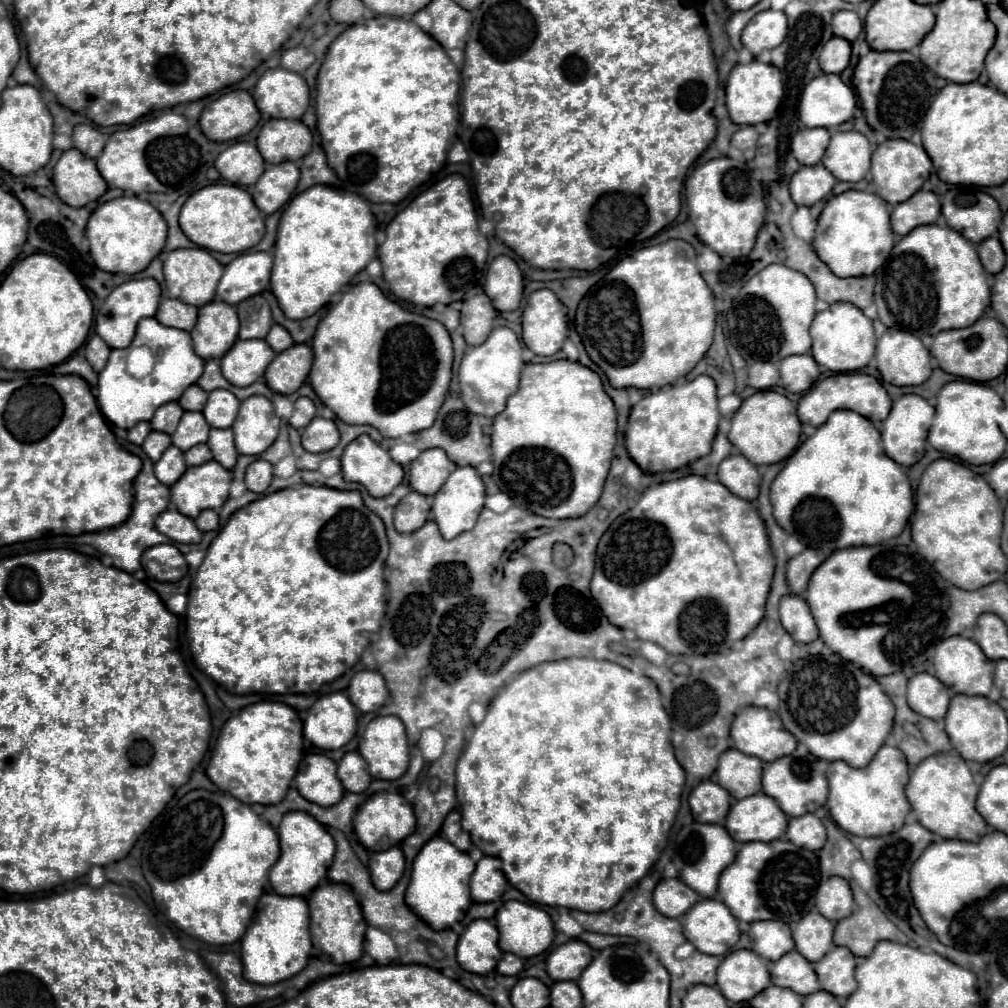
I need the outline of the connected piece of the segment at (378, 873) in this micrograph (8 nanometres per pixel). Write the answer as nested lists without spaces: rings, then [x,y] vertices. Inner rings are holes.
[[[394,846],[386,852],[376,852],[376,854],[372,854],[368,868],[370,868],[370,874],[372,874],[374,888],[390,890],[402,878],[404,854],[398,846]]]

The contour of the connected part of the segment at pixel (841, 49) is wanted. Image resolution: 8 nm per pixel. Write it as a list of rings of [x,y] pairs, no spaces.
[[[842,38],[828,40],[818,62],[824,72],[840,74],[850,64],[850,42],[842,40]]]

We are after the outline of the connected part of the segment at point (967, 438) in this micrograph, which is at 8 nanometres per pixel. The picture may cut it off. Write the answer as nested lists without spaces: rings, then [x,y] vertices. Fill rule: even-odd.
[[[968,380],[948,382],[936,396],[936,416],[928,430],[928,442],[936,450],[958,456],[968,464],[992,464],[1006,448],[1006,438],[996,422],[1000,408],[1002,398],[992,388]]]

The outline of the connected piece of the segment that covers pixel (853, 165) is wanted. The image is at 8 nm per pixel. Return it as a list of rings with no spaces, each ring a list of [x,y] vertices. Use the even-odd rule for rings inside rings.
[[[856,130],[834,132],[830,146],[822,158],[822,164],[844,182],[858,182],[866,176],[870,168],[872,146],[868,138]]]

